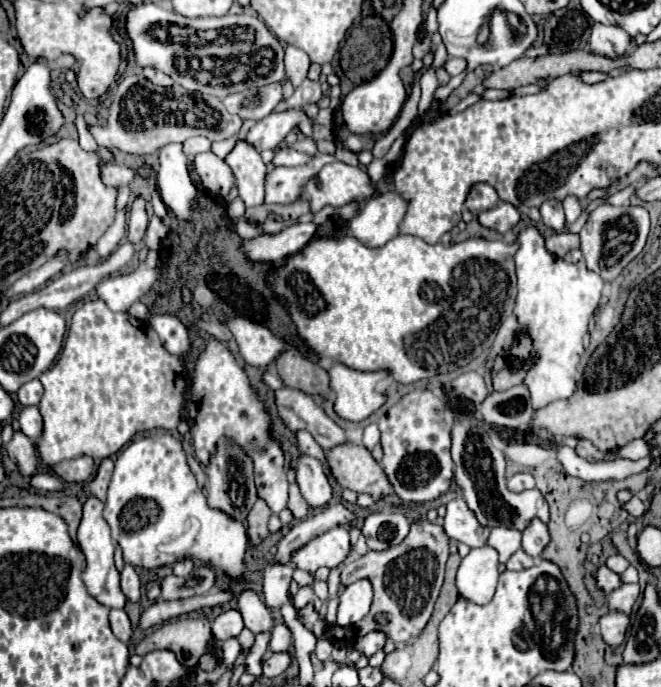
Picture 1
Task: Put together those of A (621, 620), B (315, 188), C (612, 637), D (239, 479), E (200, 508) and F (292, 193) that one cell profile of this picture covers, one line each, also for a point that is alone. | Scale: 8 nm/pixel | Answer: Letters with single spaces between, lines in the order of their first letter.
A C
B
D
E
F

